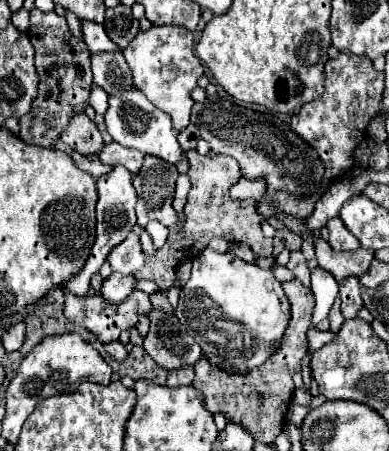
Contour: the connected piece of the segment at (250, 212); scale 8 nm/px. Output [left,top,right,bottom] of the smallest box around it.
[137,150,273,290]

